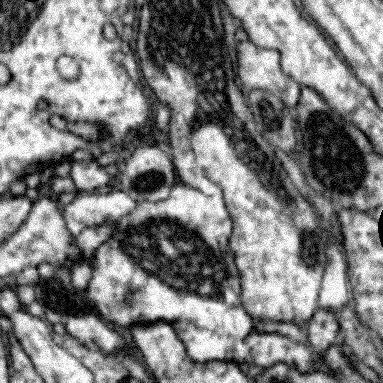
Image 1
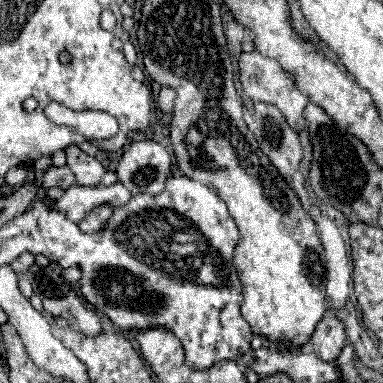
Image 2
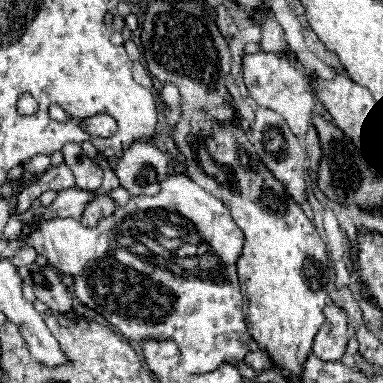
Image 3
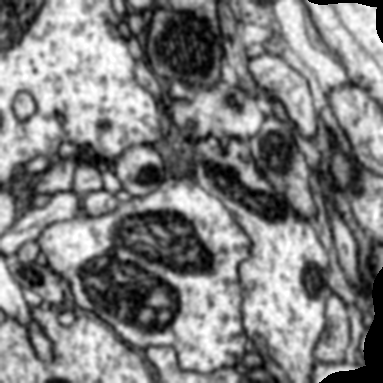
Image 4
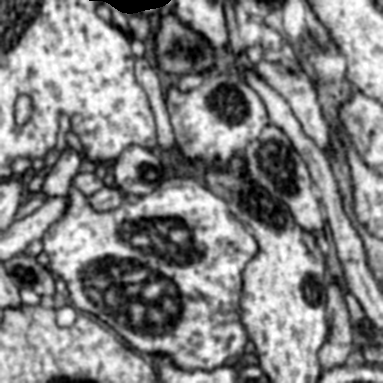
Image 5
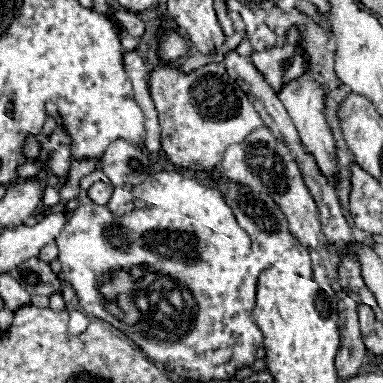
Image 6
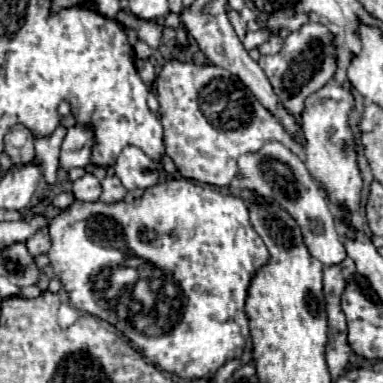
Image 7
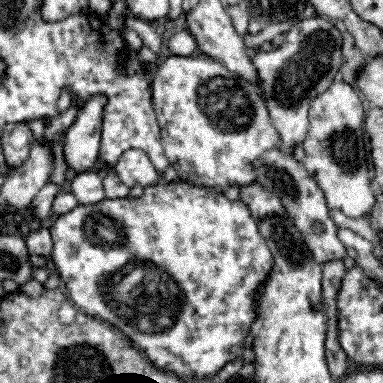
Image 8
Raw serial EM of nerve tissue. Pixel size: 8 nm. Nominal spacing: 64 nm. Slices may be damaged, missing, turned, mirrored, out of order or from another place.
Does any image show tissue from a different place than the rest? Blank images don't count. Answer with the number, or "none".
none

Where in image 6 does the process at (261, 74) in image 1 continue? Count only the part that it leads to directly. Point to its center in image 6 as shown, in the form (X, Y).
(303, 99)

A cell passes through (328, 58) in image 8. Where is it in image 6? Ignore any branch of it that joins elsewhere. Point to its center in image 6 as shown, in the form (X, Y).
(285, 63)

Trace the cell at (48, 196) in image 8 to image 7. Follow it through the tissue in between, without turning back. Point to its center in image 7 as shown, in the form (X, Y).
(47, 149)

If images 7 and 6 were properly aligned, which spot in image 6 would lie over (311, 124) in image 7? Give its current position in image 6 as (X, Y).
(299, 118)

